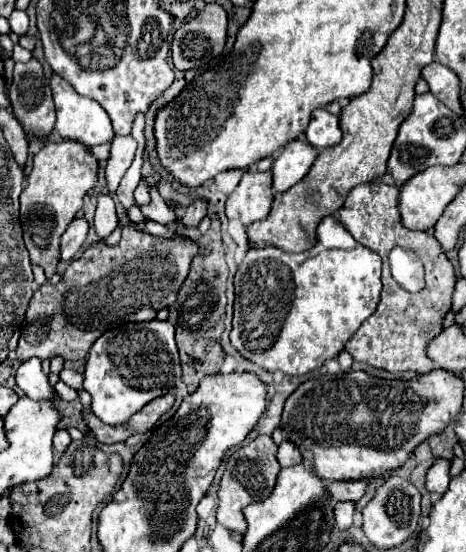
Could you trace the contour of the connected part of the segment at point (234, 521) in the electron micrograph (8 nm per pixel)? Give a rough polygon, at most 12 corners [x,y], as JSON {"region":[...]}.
{"region":[[258,435],[236,449],[220,481],[216,519],[244,535],[244,507],[268,499],[278,445]]}

